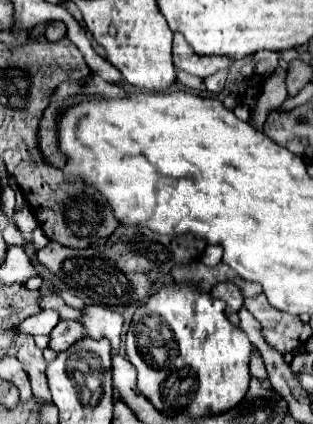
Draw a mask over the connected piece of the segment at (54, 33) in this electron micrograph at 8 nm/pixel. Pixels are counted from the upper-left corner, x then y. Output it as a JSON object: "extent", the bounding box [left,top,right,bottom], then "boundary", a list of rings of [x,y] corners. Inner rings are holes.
{"extent":[45,22,67,40],"boundary":[[[49,22],[47,32],[45,32],[45,36],[49,40],[61,40],[61,38],[65,38],[65,34],[67,34],[67,28],[63,22]]]}

